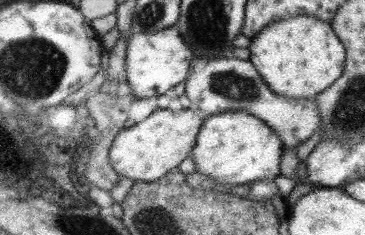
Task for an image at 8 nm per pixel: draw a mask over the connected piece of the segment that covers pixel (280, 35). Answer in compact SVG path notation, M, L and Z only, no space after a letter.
M293 16L264 27L251 38L249 61L276 94L308 98L318 96L342 76L346 49L330 23L312 16Z

